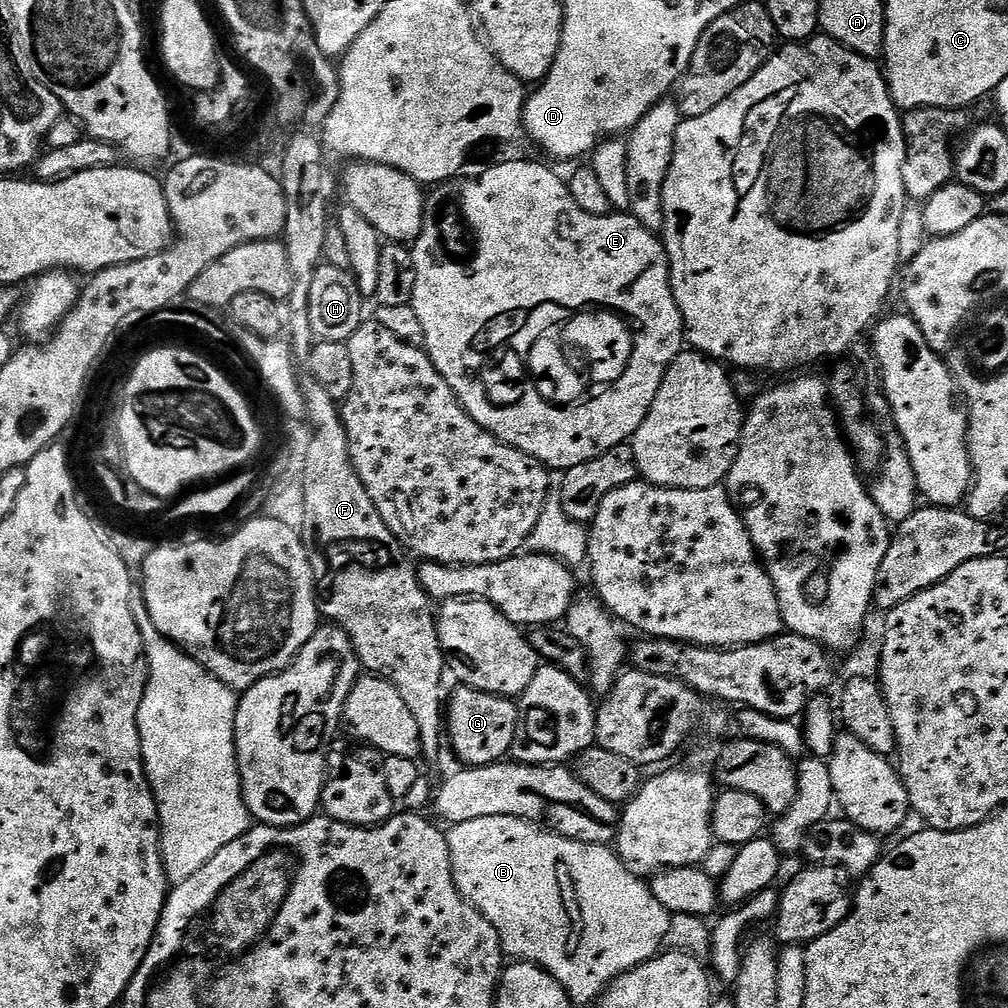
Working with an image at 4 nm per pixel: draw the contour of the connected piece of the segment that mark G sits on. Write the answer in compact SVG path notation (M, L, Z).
M467 686L457 687L457 692L451 693L446 704L446 732L450 737L450 748L456 751L456 756L464 766L477 768L503 761L512 751L516 743L516 730L520 726L520 709L515 699L507 696L495 696L489 692L480 692Z

